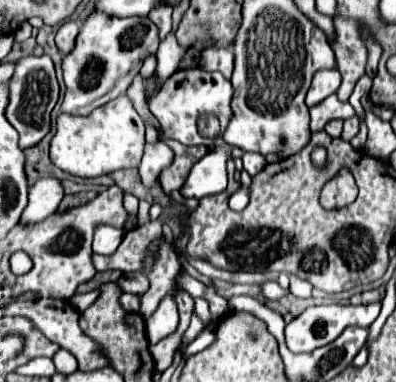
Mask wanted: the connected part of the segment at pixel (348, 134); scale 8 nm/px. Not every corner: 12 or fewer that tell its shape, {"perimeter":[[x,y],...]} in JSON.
{"perimeter":[[360,118],[344,120],[342,140],[352,140],[358,132]]}

